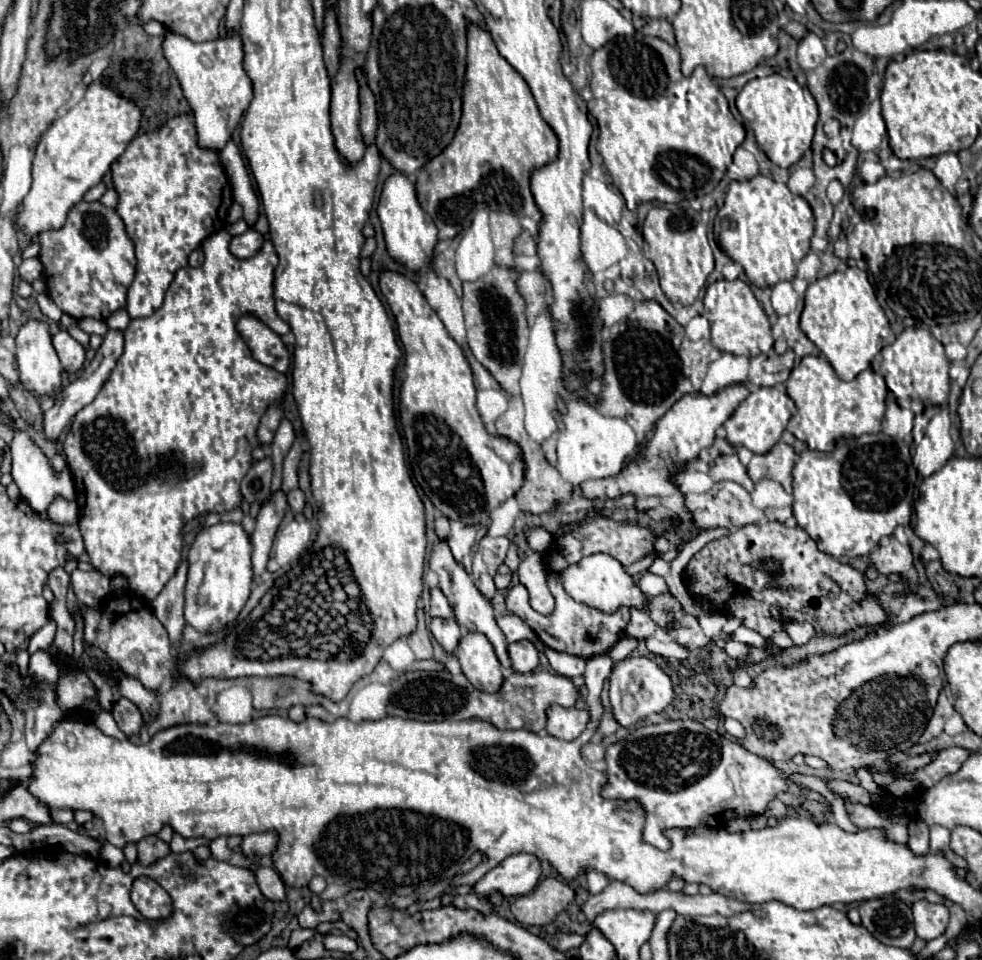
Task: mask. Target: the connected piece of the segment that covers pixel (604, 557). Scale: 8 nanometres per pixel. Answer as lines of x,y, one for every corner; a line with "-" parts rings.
592,554
592,556
582,558
578,564
570,566
562,574
562,578
564,578
564,590
576,602
582,602
582,604
586,604
590,608
596,608
600,612
614,614
622,606
644,610
646,596
642,594
642,590
638,588
638,584
632,580
632,576
624,570
624,566
616,558
612,558
608,554

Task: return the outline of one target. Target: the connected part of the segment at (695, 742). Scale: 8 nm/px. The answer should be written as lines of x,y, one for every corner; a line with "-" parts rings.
668,720
664,724
644,724
632,730
624,740
606,748
606,784
602,786
602,798
606,800
638,800
646,810
646,822
642,828
642,842
668,850
670,838
662,836
668,828
694,830
698,826
718,828
726,826
732,818
750,818
764,814
770,800
774,800
780,792
788,790
788,778
766,758
748,752
726,736
704,728
696,720

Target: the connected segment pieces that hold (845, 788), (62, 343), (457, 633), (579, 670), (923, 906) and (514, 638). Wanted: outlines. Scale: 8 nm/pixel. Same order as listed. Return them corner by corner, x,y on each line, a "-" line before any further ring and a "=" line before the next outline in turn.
830,780
828,788
832,792
836,792
842,800
854,800
854,802
868,804
868,806
872,804
868,792
862,786
856,786
856,784
850,784
850,782
844,782
844,780
=
64,330
52,336
52,346
58,352
58,358
62,362
62,368
68,374
76,374
84,366
84,348
=
432,618
430,632
438,640
438,644
444,648
446,654
452,654
462,638
462,628
456,620
444,620
444,618
=
544,648
544,654
546,654
546,658
548,658
548,662
550,662
550,666
554,668
556,674
566,676
566,678
574,678
574,676
584,674
584,666
586,666
584,658
570,656
570,654
564,654
564,652
556,652
552,648
=
928,900
914,902
914,924
916,924
916,936
922,940
934,940
946,932
946,908
942,904
930,904
=
516,614
500,616
498,618
498,626
504,632
508,644
518,642
518,640
530,640
530,642
536,640
536,634
530,630
530,626
520,616
516,616

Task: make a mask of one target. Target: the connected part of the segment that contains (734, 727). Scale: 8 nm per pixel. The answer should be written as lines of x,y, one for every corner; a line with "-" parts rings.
724,718
724,730
726,730
730,736
734,736
734,738
744,738
744,728
742,728
742,724
740,724
738,720
734,720
734,718

